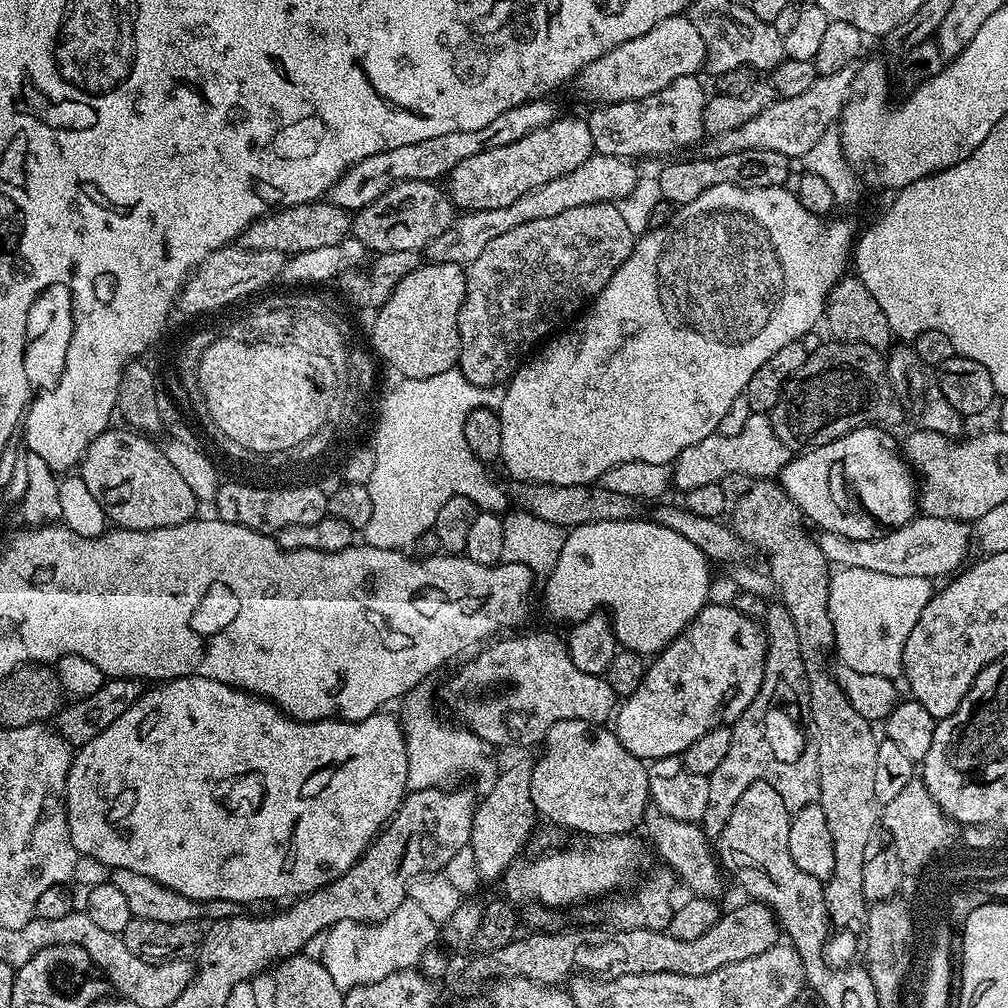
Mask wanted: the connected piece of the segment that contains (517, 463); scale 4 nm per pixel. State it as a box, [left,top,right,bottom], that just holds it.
[498,184,854,486]

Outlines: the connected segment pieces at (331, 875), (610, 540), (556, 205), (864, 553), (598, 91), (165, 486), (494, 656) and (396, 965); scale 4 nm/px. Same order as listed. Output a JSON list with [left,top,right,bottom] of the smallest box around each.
[[64,676,409,906],[544,518,714,658],[426,154,638,265],[818,514,974,580],[574,15,704,104],[78,427,197,530],[444,632,617,749],[320,899,439,991]]

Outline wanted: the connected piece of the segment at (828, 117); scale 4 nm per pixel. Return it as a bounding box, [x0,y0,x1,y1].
[702,66,857,158]

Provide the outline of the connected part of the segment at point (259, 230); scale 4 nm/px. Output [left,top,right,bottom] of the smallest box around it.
[241,200,351,256]

